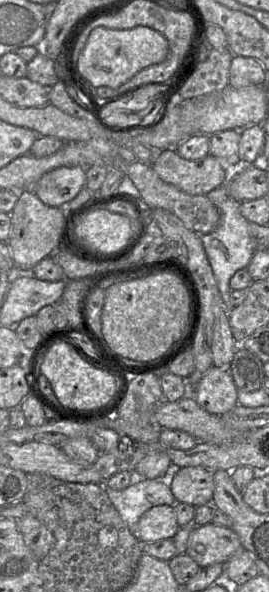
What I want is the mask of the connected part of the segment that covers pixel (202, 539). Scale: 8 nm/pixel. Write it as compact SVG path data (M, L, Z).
M209 523L193 528L188 542L188 554L201 567L225 564L242 547L238 535L227 527Z

